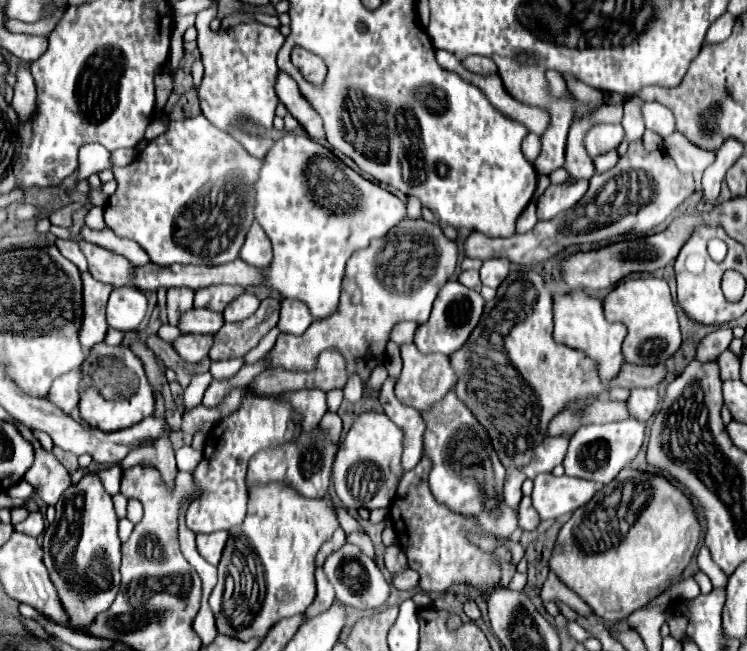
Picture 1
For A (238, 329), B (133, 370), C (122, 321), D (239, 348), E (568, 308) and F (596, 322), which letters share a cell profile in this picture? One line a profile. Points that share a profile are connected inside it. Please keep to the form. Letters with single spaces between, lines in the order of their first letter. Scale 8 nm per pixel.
A D
B
C
E F

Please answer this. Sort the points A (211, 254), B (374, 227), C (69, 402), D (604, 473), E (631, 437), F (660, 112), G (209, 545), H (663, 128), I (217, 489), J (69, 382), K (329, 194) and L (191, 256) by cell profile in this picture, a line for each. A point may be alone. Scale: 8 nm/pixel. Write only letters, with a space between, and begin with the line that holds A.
A L
B K
C J
D E
F H
G
I

